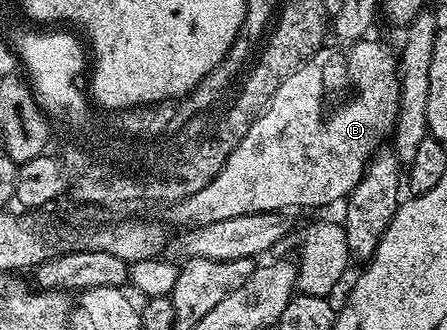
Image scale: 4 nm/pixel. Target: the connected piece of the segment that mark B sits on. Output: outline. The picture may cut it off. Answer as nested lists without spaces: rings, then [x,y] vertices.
[[[363,39],[351,43],[341,44],[341,49],[328,49],[322,47],[313,55],[313,57],[305,61],[289,77],[280,84],[278,91],[270,99],[270,103],[265,107],[260,118],[250,127],[250,131],[246,131],[246,135],[242,139],[242,143],[238,143],[238,147],[234,147],[234,151],[230,155],[230,159],[226,159],[226,163],[222,167],[222,171],[218,171],[218,175],[206,187],[202,187],[202,191],[194,191],[194,195],[190,195],[186,199],[176,202],[175,208],[171,208],[165,204],[162,209],[165,222],[172,222],[183,227],[195,227],[198,225],[209,225],[215,221],[222,219],[230,219],[238,215],[250,215],[251,213],[274,213],[277,211],[289,211],[297,205],[300,209],[312,209],[315,205],[332,205],[335,201],[343,202],[352,189],[360,182],[364,174],[364,168],[368,166],[369,161],[376,156],[380,145],[385,144],[386,138],[396,127],[396,114],[400,111],[400,78],[398,76],[398,57],[395,52],[392,53],[384,45],[379,45],[371,39]]]

